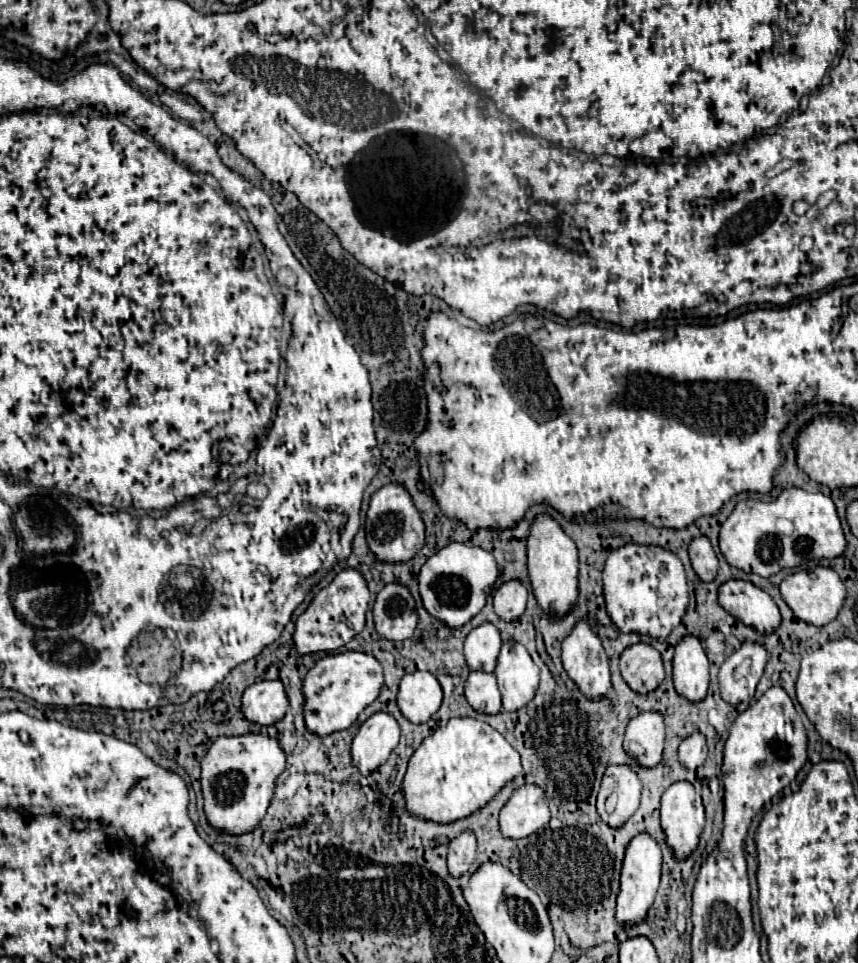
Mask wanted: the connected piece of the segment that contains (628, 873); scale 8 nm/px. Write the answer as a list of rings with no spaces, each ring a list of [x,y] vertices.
[[[647,834],[635,836],[631,840],[629,848],[627,848],[623,868],[621,868],[621,890],[617,894],[617,912],[615,912],[615,918],[617,918],[619,924],[629,928],[633,924],[639,924],[645,918],[647,910],[653,904],[655,892],[659,888],[659,876],[661,876],[661,852],[659,852],[659,846]]]

